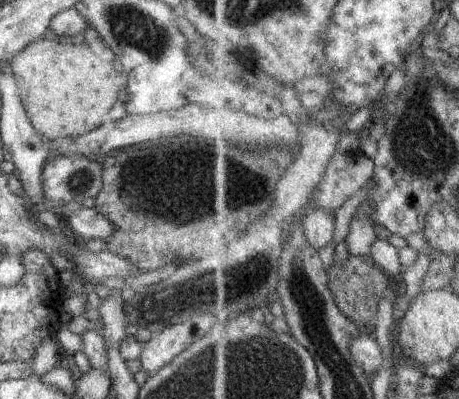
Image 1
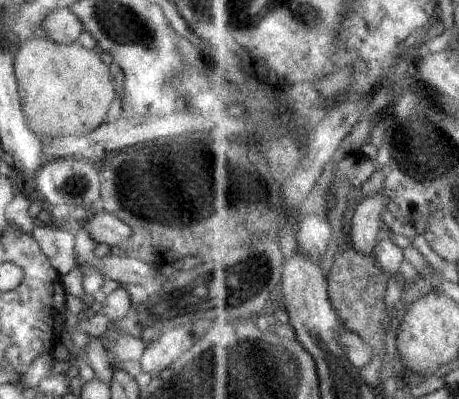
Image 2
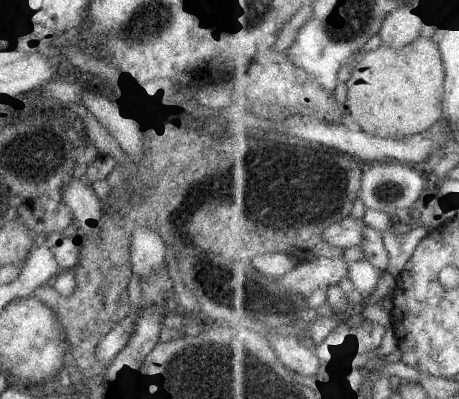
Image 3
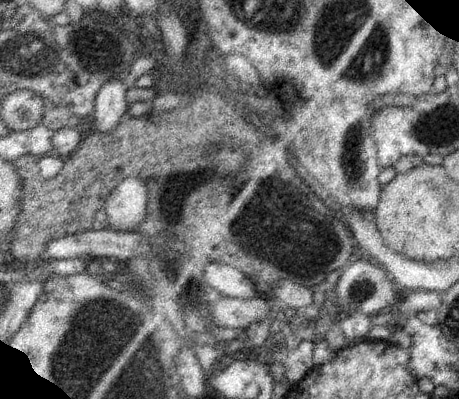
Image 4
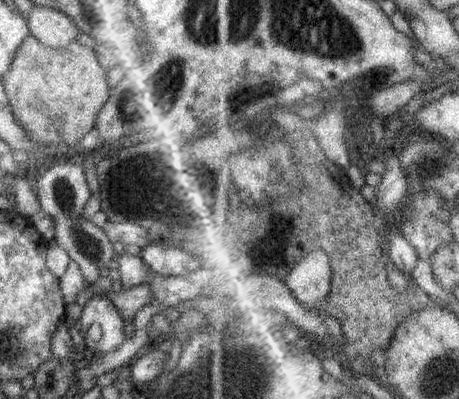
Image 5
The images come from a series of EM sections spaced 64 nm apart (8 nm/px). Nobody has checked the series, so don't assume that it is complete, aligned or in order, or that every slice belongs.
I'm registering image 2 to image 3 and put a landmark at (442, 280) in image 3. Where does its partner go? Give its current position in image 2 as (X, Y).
(16, 280)

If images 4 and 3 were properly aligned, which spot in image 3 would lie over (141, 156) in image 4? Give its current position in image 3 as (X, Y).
(133, 217)

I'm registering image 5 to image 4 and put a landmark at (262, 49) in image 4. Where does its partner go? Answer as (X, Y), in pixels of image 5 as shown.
(294, 65)

